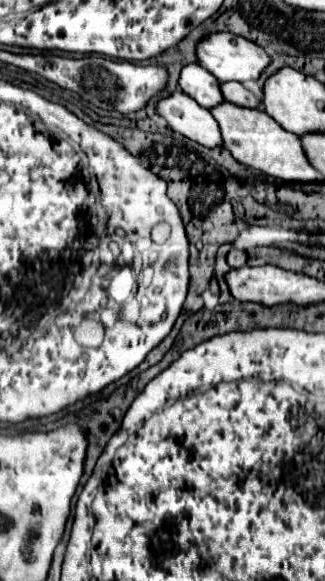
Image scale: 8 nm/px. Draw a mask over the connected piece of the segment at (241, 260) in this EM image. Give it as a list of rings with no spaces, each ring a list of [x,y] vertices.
[[[231,248],[229,254],[227,254],[227,264],[229,264],[231,268],[245,266],[245,264],[247,264],[247,252],[245,252],[245,250],[237,250],[237,248]]]

